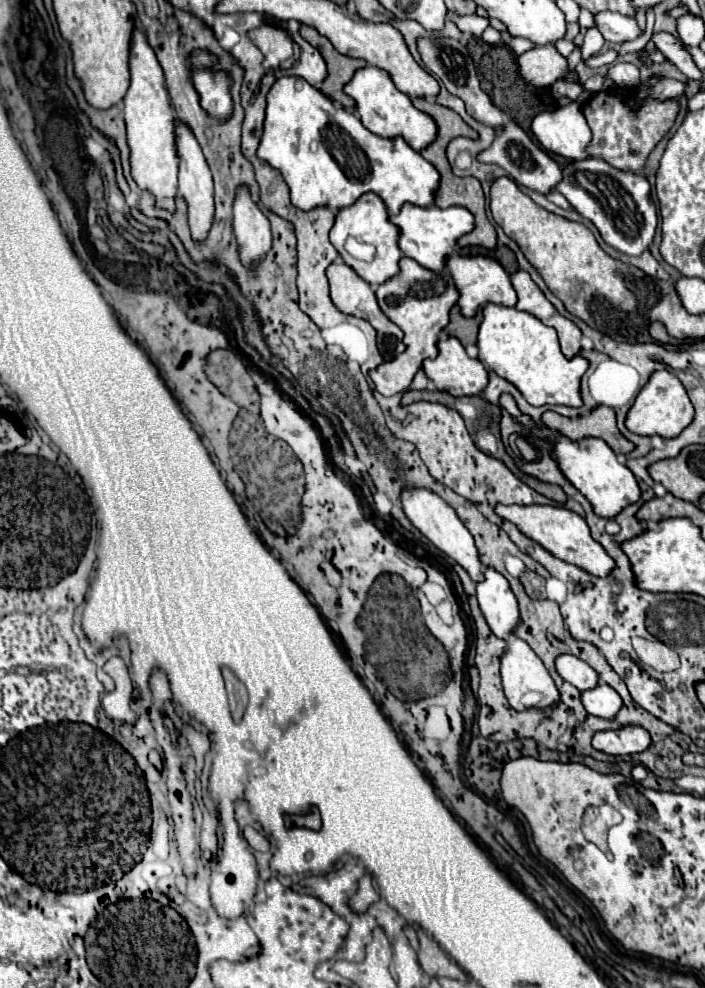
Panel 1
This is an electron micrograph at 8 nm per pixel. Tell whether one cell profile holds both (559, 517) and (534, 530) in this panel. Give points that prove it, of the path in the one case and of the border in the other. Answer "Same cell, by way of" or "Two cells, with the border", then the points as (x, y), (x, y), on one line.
Same cell, by way of (534, 527)

